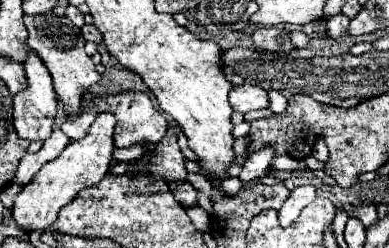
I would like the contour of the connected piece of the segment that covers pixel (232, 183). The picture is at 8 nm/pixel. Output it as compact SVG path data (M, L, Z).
M227 178L227 180L223 180L223 182L219 184L219 188L221 188L221 192L223 192L225 196L237 196L237 192L239 192L243 186L241 186L241 180L237 180L237 178Z

